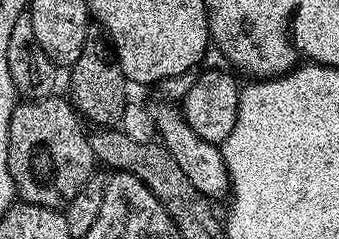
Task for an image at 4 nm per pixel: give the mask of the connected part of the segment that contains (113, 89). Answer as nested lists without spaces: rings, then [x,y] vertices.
[[[89,26],[86,45],[82,45],[82,53],[79,55],[78,61],[72,63],[67,75],[69,91],[67,94],[77,112],[89,124],[92,122],[93,128],[115,128],[120,122],[124,107],[130,101],[130,95],[128,95],[130,87],[124,78],[120,62],[116,59],[116,52],[111,42],[105,38],[99,26]]]

